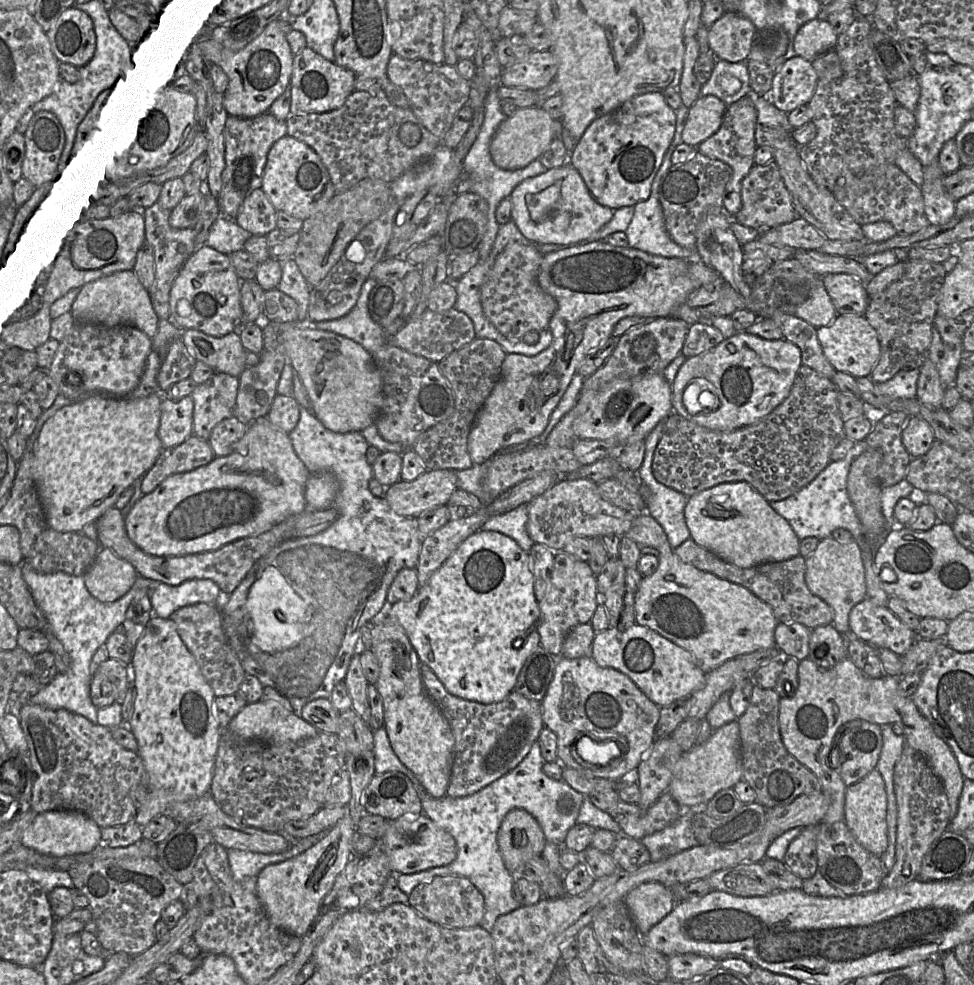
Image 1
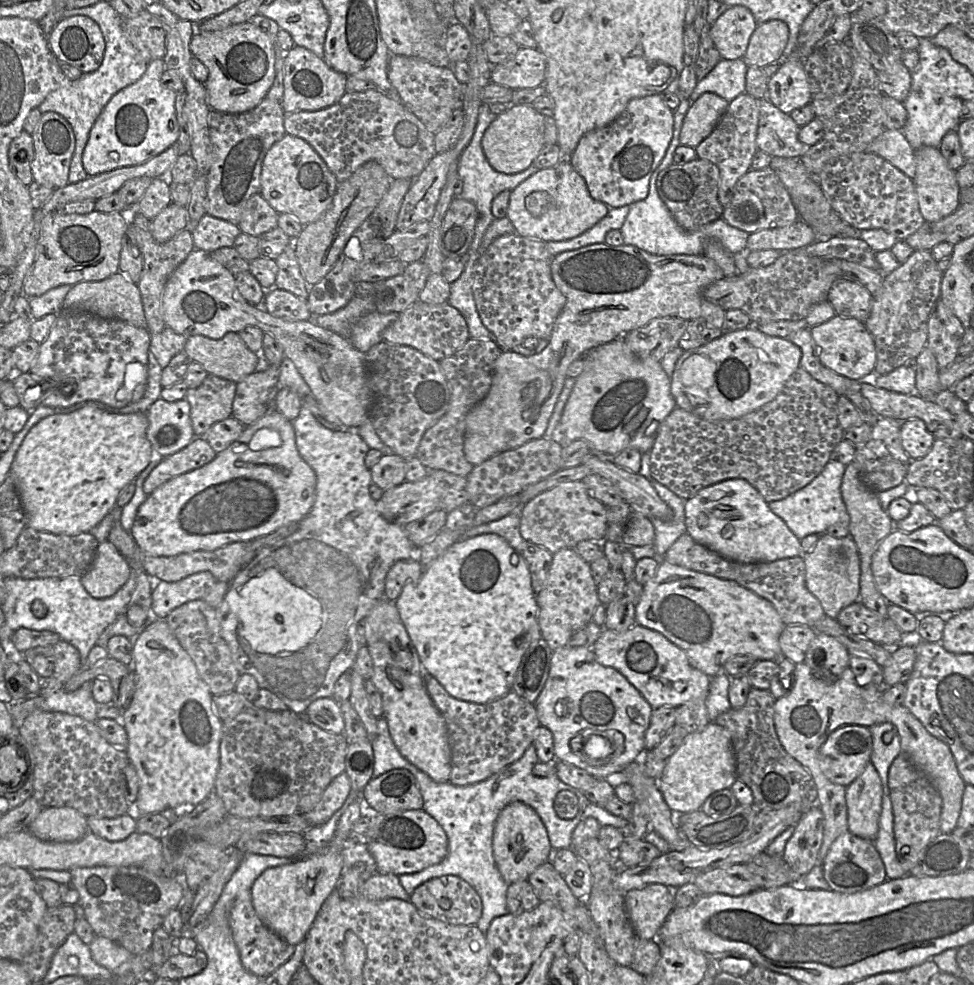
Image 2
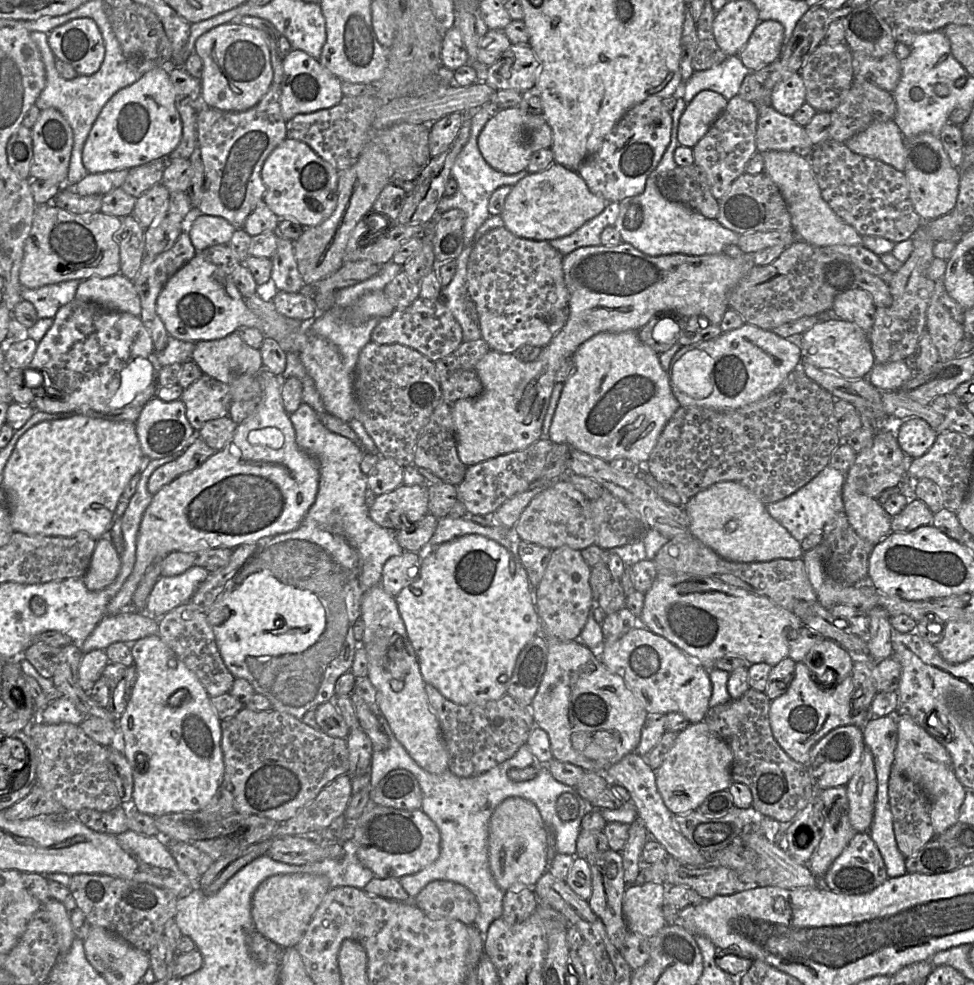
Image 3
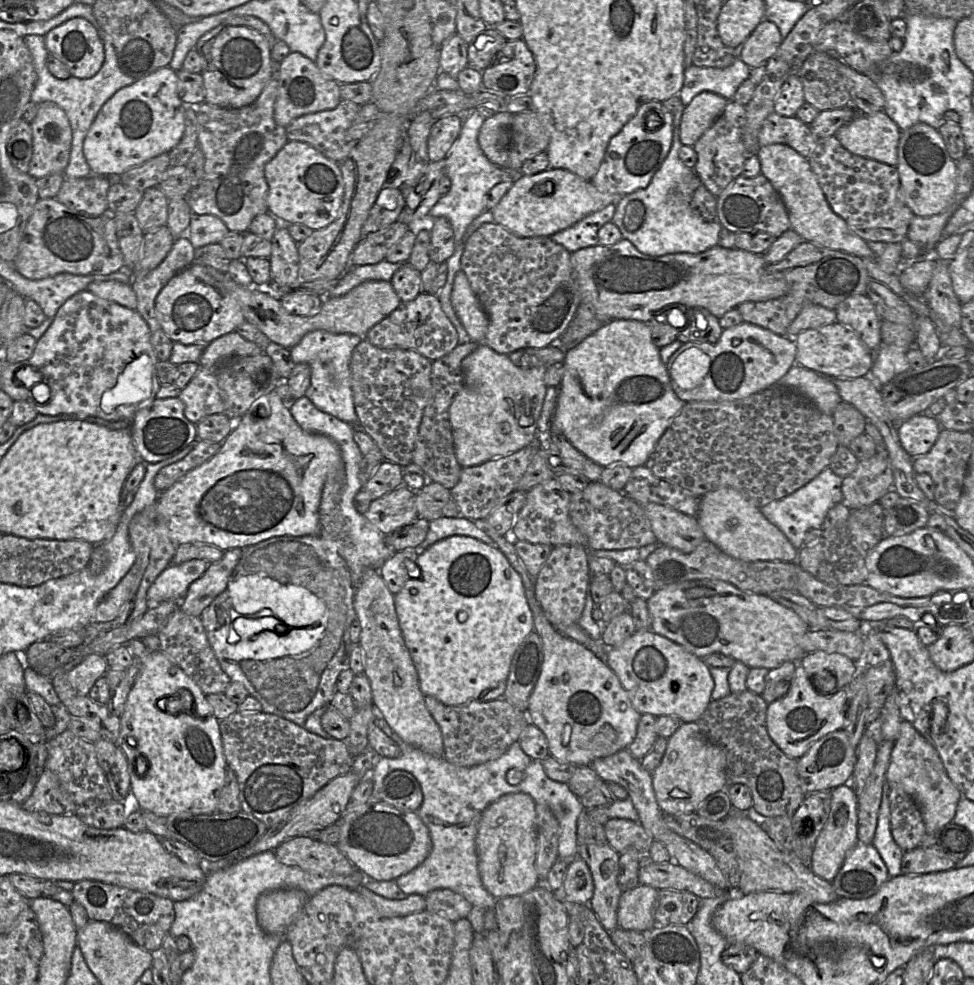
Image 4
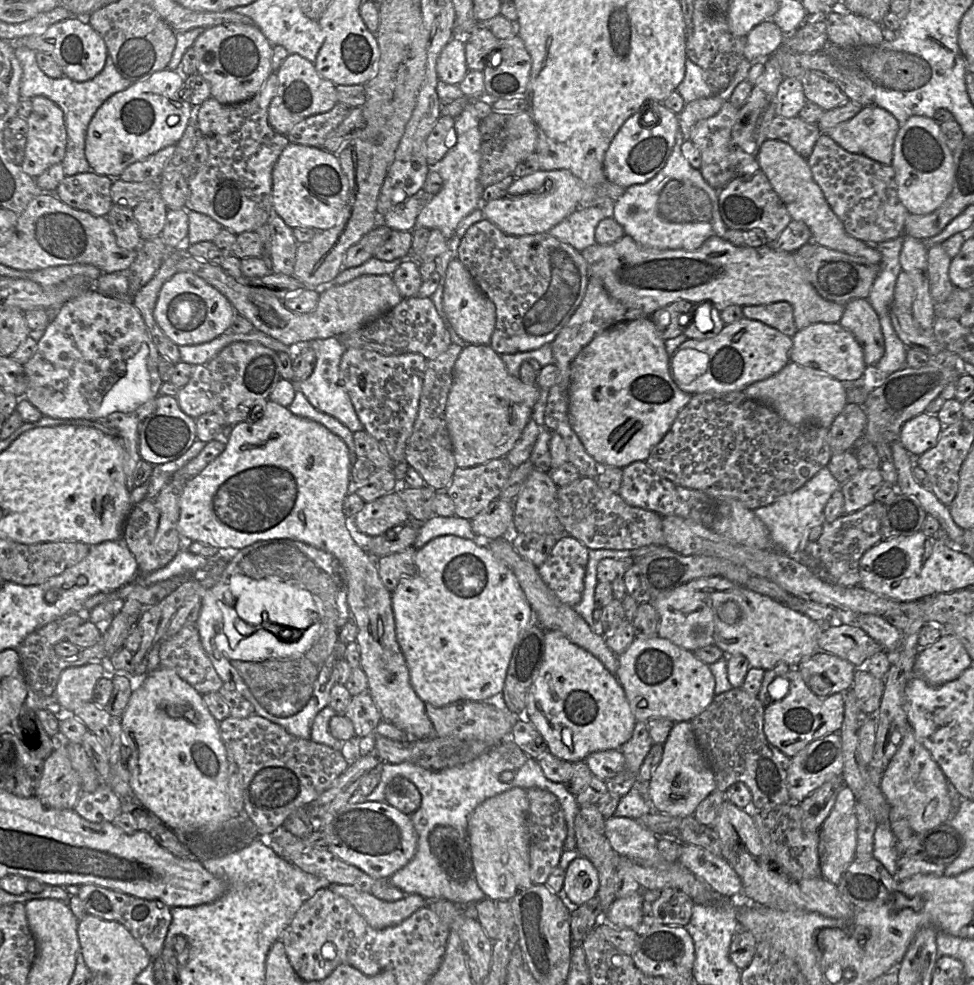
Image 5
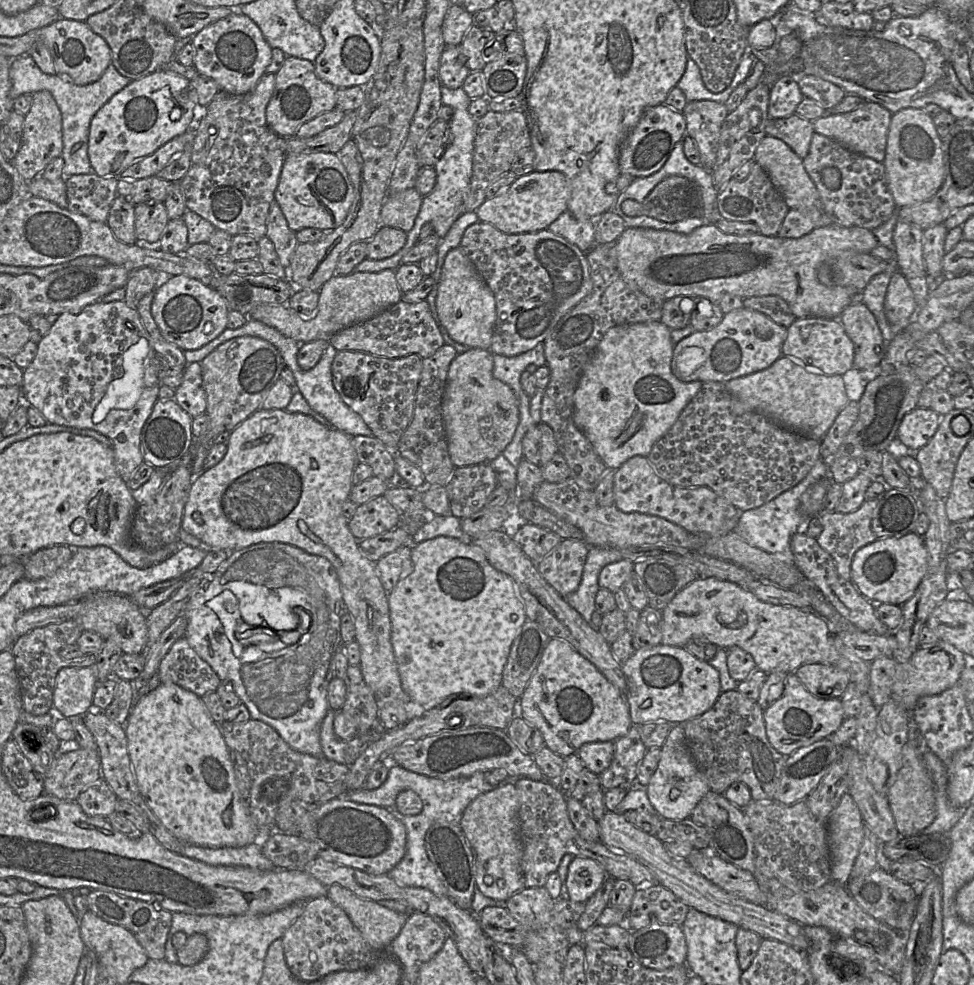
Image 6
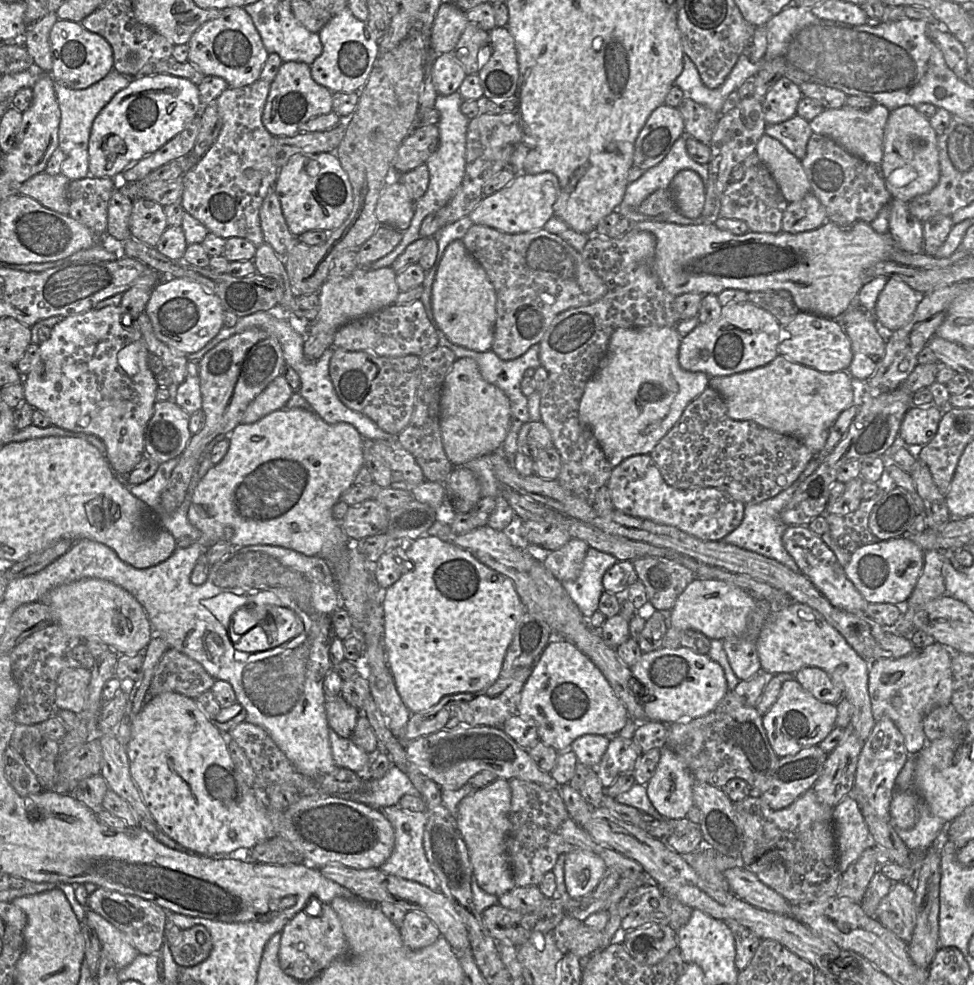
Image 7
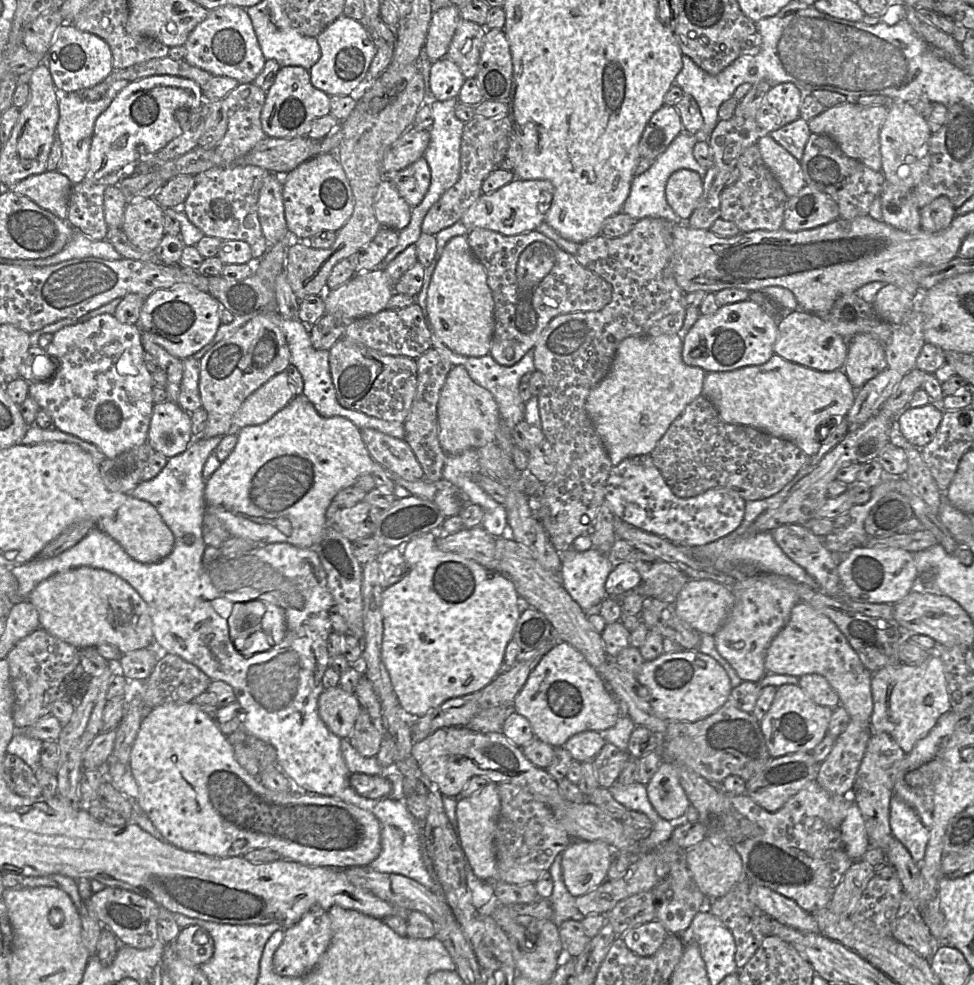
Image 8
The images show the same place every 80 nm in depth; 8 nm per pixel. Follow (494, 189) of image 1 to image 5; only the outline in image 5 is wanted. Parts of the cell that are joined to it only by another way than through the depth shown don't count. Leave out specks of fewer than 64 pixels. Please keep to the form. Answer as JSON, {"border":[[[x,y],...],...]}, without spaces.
{"border":[[[468,103],[465,109],[455,118],[453,139],[454,146],[445,156],[431,168],[442,177],[443,185],[431,201],[427,203],[416,218],[415,228],[439,229],[445,238],[453,236],[459,222],[473,210],[480,208],[483,186],[479,182],[481,159],[481,119],[477,116],[473,103]]]}

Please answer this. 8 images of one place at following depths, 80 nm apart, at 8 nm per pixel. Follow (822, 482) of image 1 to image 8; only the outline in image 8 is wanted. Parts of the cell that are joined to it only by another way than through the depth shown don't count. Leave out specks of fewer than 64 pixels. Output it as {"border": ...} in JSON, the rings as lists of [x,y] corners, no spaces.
{"border":[[[809,459],[781,491],[766,499],[745,502],[743,521],[735,531],[715,542],[687,548],[690,550],[690,554],[698,560],[710,560],[716,570],[733,577],[736,581],[741,581],[758,574],[777,574],[804,583],[815,590],[820,590],[816,580],[782,551],[770,531],[762,532],[754,536],[746,536],[746,531],[754,520],[766,510],[776,508],[781,504],[787,498],[794,485],[809,474],[814,467],[815,465],[810,463]]]}

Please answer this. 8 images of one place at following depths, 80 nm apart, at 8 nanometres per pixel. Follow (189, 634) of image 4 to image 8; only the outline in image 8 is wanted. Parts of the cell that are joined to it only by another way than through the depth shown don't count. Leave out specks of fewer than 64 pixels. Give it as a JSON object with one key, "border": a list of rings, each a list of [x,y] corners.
{"border":[[[158,651],[158,662],[150,676],[142,683],[140,698],[143,704],[151,709],[166,703],[190,703],[193,698],[206,692],[211,681],[198,667],[185,661],[178,655]]]}

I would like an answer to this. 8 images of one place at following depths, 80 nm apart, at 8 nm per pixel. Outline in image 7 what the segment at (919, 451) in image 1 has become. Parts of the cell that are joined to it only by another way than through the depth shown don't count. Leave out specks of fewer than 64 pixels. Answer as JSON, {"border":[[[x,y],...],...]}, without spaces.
{"border":[[[933,404],[921,407],[912,406],[901,423],[900,439],[913,449],[924,447],[936,435],[942,411]]]}

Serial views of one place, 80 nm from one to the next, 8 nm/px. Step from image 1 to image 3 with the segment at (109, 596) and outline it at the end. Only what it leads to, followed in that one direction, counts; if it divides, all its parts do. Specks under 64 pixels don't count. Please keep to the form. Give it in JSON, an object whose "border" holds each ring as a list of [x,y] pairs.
{"border":[[[104,536],[97,540],[90,566],[83,577],[90,591],[99,591],[109,586],[121,569],[120,554],[112,541]]]}

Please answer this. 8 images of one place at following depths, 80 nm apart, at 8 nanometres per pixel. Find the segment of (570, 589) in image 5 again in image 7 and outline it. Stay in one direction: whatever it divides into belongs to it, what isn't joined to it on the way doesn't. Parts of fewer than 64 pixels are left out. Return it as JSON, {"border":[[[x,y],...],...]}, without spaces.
{"border":[[[571,538],[560,549],[542,555],[543,566],[560,582],[573,581],[580,574],[589,545]]]}

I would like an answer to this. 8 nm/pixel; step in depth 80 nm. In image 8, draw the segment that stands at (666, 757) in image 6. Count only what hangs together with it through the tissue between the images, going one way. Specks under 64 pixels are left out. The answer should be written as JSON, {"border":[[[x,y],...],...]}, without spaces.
{"border":[[[663,760],[646,785],[650,803],[656,812],[670,822],[678,822],[690,801],[680,784],[676,763]]]}

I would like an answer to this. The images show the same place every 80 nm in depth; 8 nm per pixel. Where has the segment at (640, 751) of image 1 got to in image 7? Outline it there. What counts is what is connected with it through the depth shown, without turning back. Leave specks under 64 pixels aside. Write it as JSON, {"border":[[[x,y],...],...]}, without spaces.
{"border":[[[553,638],[534,664],[520,693],[517,714],[533,721],[539,740],[558,752],[570,749],[571,743],[585,734],[617,735],[629,719],[627,709],[600,670],[571,642],[561,638]]]}

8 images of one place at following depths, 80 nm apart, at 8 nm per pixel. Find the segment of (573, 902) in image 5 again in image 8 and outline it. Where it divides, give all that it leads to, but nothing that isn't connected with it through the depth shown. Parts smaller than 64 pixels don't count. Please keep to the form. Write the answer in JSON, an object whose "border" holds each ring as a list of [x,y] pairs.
{"border":[[[574,840],[562,852],[564,883],[575,898],[585,895],[607,880],[614,849],[607,843]]]}

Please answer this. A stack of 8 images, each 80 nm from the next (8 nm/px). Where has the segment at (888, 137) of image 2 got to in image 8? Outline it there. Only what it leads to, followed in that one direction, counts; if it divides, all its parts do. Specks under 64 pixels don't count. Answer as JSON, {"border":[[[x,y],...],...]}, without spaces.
{"border":[[[849,100],[837,106],[825,109],[821,114],[808,122],[813,134],[827,135],[832,138],[841,151],[848,157],[858,160],[874,171],[881,171],[879,134],[888,114],[888,107],[882,105],[862,106]]]}

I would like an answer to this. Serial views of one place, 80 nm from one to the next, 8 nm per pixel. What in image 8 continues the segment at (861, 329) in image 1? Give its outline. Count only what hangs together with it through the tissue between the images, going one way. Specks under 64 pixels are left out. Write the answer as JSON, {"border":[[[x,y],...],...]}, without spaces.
{"border":[[[798,309],[786,312],[777,320],[777,325],[778,336],[774,345],[774,354],[821,372],[831,372],[844,367],[848,355],[848,341],[840,336],[824,317]]]}

